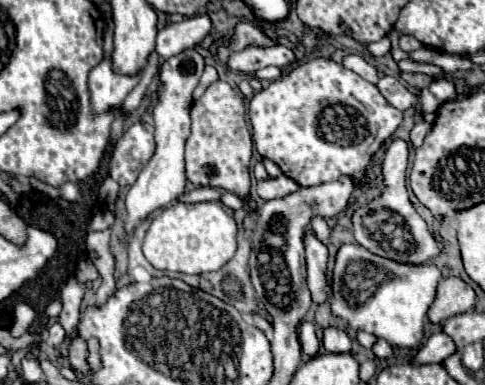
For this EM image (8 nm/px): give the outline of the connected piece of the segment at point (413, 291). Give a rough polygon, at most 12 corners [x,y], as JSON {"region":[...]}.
{"region":[[339,248],[333,316],[411,350],[441,272]]}

